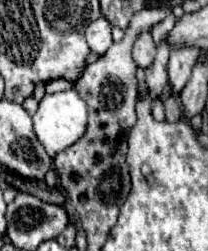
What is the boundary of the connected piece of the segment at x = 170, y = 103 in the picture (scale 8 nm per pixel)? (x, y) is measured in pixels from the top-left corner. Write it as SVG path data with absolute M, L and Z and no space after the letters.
M169 97L169 99L163 103L163 107L165 107L165 119L167 119L169 123L175 123L175 121L181 119L181 105L179 105L177 97Z

